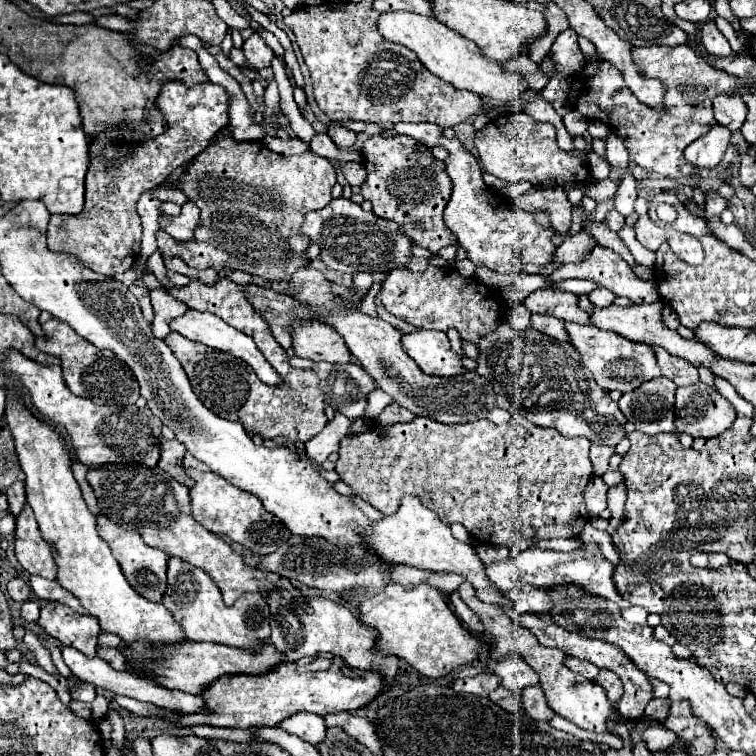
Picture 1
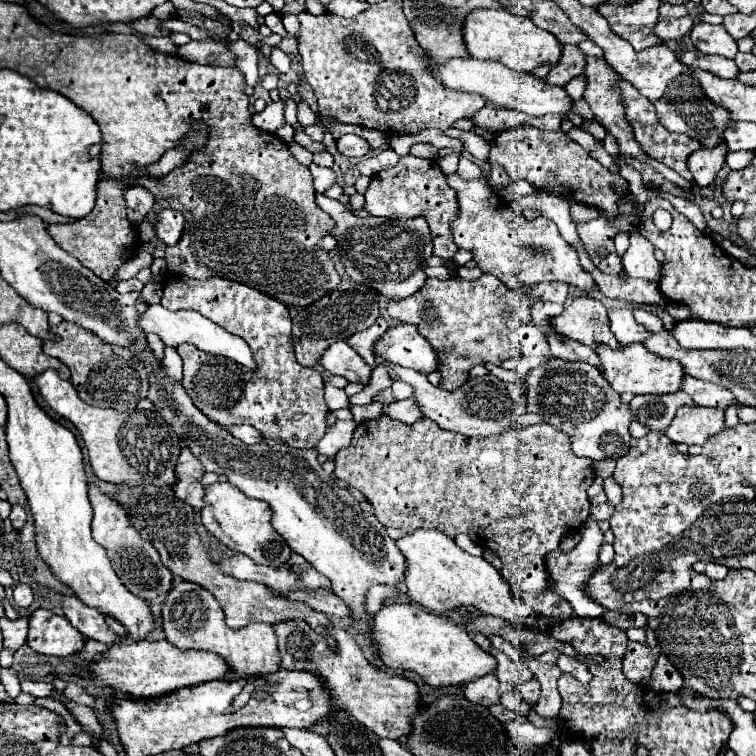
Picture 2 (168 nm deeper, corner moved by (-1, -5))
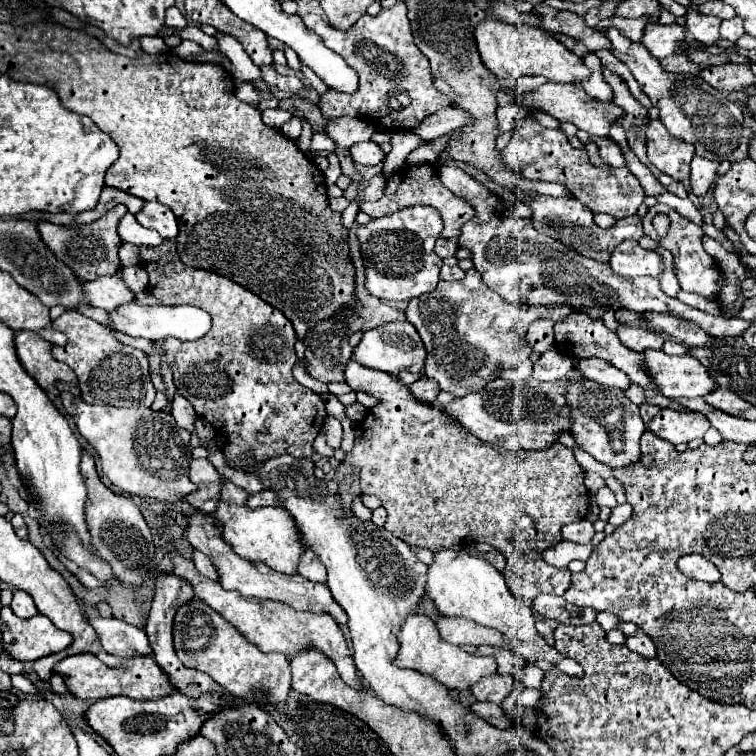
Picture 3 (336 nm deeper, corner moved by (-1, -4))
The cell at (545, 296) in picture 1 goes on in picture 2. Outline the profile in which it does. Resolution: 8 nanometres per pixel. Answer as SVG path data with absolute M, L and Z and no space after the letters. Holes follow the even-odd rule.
M587 296L569 300L565 310L553 320L553 328L557 334L591 348L597 344L605 344L611 350L621 350L621 344L609 330L605 306Z

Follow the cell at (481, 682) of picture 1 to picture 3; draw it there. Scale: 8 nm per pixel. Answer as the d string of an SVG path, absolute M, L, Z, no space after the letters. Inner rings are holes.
M489 675L483 677L481 681L477 681L471 687L471 693L475 695L477 701L493 701L493 703L501 703L515 687L515 679L513 677L503 677L503 675Z

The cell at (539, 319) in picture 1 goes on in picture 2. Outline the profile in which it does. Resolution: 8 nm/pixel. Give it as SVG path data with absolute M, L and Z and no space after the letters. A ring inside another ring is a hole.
M551 334L547 338L549 342L549 348L553 352L555 358L561 358L561 360L571 360L571 362L587 362L591 364L593 368L601 370L601 362L599 362L599 356L595 354L593 348L589 346L583 346L575 340L569 340L565 336L559 336L559 334Z

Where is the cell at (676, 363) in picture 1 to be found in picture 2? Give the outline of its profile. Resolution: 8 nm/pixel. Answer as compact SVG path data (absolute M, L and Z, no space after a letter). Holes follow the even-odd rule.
M685 376L683 390L697 402L697 406L715 406L715 408L727 408L731 402L735 402L735 396L725 390L719 384L703 382L691 376Z

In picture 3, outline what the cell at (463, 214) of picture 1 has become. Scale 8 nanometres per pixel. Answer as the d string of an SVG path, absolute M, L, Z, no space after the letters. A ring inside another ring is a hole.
M499 213L495 217L491 217L491 221L483 223L477 217L473 217L471 221L467 221L461 229L459 235L459 247L465 247L471 251L471 259L475 263L475 269L481 273L485 285L489 285L489 289L493 289L497 295L501 295L505 301L509 303L533 303L533 305L549 305L549 303L567 303L579 311L585 311L591 317L603 317L603 313L613 307L613 309L629 309L629 311L641 311L641 313L649 313L649 311L659 311L659 313L669 313L675 317L683 317L687 321L697 323L701 329L705 329L707 333L711 333L713 337L737 337L747 329L747 321L743 319L725 319L721 315L709 315L703 313L699 309L691 309L689 305L681 303L675 297L667 297L661 287L659 281L655 277L621 277L617 273L613 273L613 269L609 267L609 263L599 263L593 259L585 259L583 255L579 255L577 251L569 249L567 245L539 233L533 227L531 219L517 219L517 217L507 217L505 213Z

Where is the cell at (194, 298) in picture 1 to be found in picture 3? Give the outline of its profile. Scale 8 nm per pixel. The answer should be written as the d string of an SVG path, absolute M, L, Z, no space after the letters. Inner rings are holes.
M165 239L159 249L141 249L141 265L149 273L149 293L167 305L201 307L211 313L213 319L211 333L207 333L207 337L199 341L165 341L167 359L181 395L195 407L199 417L203 417L219 433L225 433L229 437L229 445L223 451L227 459L239 459L247 451L255 455L255 461L265 461L267 457L273 457L277 453L289 453L293 457L311 457L311 445L323 427L327 411L321 395L299 385L291 375L291 369L297 361L293 349L295 329L291 321L281 311L259 299L245 287L229 281L227 277L201 269L187 269L179 261L177 251L169 247L175 247L175 241Z

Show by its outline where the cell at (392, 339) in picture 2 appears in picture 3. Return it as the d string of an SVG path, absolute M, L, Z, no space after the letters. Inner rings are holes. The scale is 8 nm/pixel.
M395 321L395 323L387 323L387 325L365 331L361 343L355 347L353 357L361 365L367 365L371 369L379 369L385 373L399 373L399 371L423 373L427 353L415 327L409 321Z

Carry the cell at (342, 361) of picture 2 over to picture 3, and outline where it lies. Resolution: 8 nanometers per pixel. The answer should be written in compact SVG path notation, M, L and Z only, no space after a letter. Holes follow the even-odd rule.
M349 359L345 365L345 383L353 391L365 391L379 399L379 405L369 409L367 417L359 423L355 445L343 461L359 471L361 493L381 499L387 509L385 529L389 533L407 545L419 545L431 551L475 541L493 545L507 559L505 579L519 599L535 599L539 593L563 595L567 591L571 573L547 565L541 553L557 545L561 541L561 529L573 521L585 519L589 509L589 491L583 485L583 469L569 447L553 443L543 451L507 451L489 445L435 407L417 405L395 375L369 369L355 359Z

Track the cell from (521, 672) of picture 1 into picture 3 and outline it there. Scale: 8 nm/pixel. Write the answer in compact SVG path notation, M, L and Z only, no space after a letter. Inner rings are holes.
M479 647L477 653L493 655L499 665L501 675L515 675L519 669L525 667L525 659L519 657L515 651L507 651L507 649L499 649L499 647Z

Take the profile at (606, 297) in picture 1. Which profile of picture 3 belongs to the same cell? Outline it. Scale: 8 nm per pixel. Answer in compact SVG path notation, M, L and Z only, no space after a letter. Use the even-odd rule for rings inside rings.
M625 323L619 325L617 337L623 341L623 345L627 345L629 349L635 349L639 353L643 353L643 349L661 349L661 345L665 341L661 337L661 333L657 333L657 331L637 327L637 325L625 325Z

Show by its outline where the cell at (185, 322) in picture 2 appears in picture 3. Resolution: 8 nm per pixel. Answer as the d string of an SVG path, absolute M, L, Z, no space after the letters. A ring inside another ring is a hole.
M127 303L119 307L117 311L111 311L111 323L115 329L131 335L131 337L145 337L151 341L165 341L167 337L175 337L181 341L197 341L205 337L211 329L211 317L207 311L191 305L179 305L179 307L149 307L149 305L137 305L137 303Z

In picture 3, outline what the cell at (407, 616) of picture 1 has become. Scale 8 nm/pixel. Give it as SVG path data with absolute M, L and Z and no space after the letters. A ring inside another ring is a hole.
M421 613L407 615L401 629L397 631L397 641L399 641L399 653L393 661L397 667L407 667L423 675L431 675L433 679L437 679L441 685L449 689L469 689L481 677L497 673L497 663L493 657L471 655L467 651L461 651L459 645L443 641L437 631L437 625L427 615Z

